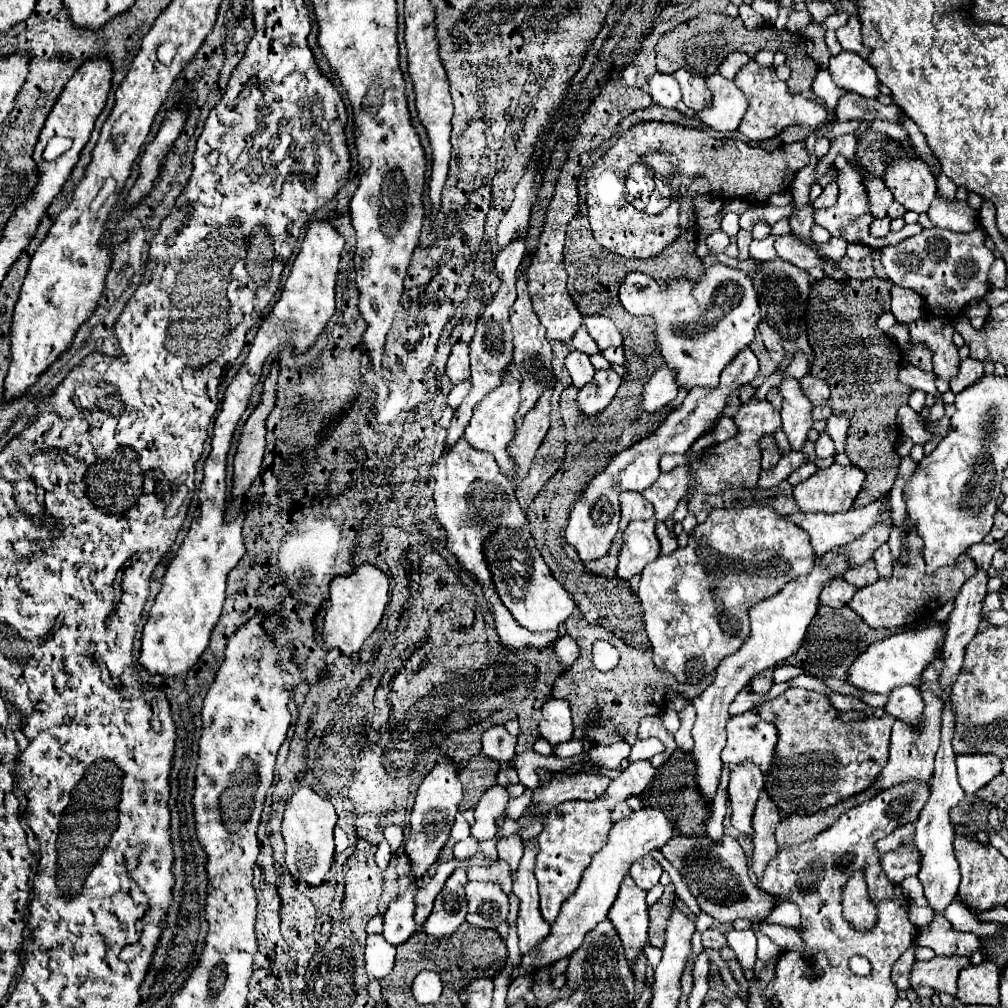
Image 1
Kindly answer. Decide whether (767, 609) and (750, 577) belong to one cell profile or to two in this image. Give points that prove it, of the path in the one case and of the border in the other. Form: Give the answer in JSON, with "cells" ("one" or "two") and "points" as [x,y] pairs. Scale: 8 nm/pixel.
{"cells":"two","points":[[734,653],[741,648],[745,639],[749,638],[749,609],[755,606],[757,601],[775,596],[788,582],[800,576],[807,576],[810,573]]}

